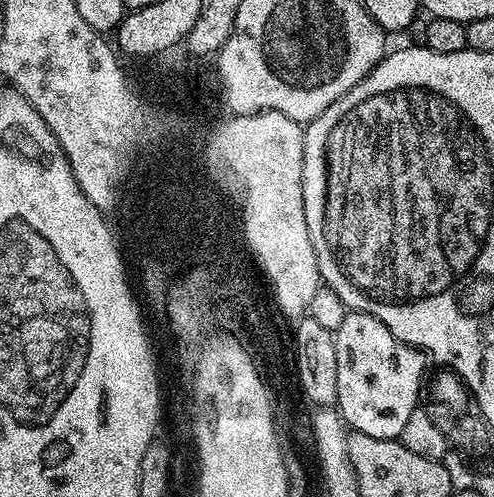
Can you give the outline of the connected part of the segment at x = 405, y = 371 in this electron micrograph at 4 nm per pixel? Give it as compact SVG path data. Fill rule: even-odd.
M347 312L344 323L333 334L336 347L336 402L337 412L353 432L370 435L377 441L393 441L401 438L408 415L419 408L418 392L422 389L423 354L413 345L406 345L380 319L367 313Z

